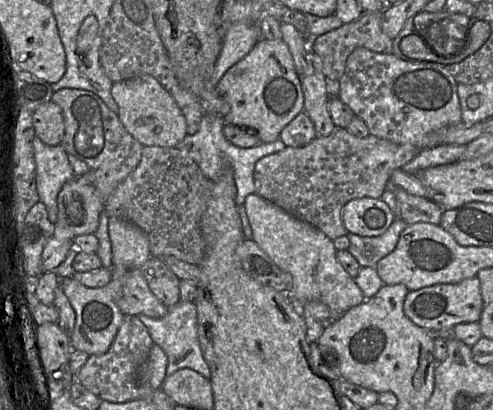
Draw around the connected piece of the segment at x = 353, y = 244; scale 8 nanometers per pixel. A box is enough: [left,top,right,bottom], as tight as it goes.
[348,218,407,268]

